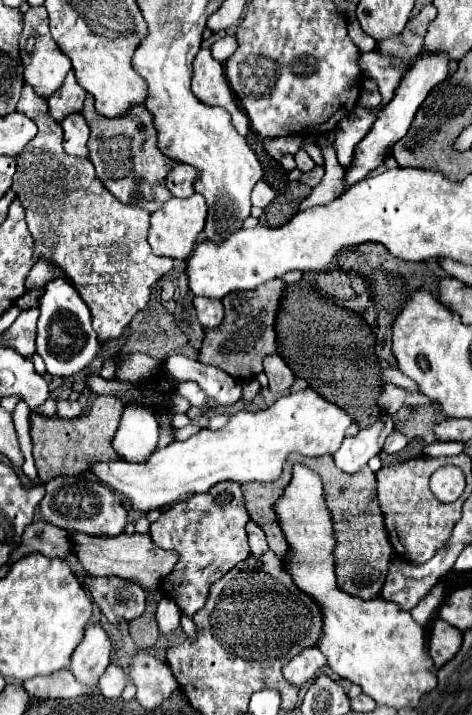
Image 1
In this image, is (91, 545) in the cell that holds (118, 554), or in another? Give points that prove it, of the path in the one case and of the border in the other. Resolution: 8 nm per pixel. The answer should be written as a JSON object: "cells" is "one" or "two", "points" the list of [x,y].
{"cells":"one","points":[[104,552]]}

